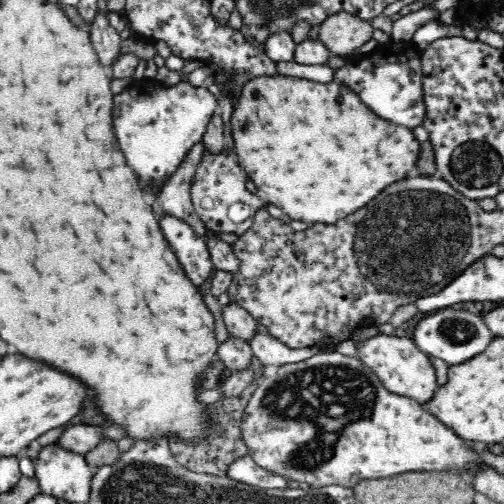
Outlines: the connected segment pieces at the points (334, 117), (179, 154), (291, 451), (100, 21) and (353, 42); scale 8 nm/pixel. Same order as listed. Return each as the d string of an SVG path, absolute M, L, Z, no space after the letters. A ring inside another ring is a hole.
M260 74L248 78L236 92L230 93L233 128L232 151L237 156L251 188L270 204L278 206L287 220L307 224L328 223L356 212L372 200L382 188L404 174L416 164L419 142L408 127L397 125L374 114L356 93L334 81L314 82L289 74Z
M188 81L174 86L153 83L145 88L130 84L113 96L110 114L116 140L146 191L156 195L178 172L192 148L203 142L216 106L216 99L208 94L206 85L192 86Z
M337 350L331 352L320 352L311 356L308 360L302 362L288 362L282 366L274 367L273 370L264 376L260 384L256 386L246 407L241 424L242 434L249 448L249 455L260 466L273 470L276 474L281 474L289 480L307 482L314 488L328 486L330 484L345 485L346 488L355 487L361 480L366 479L384 479L384 476L394 476L400 472L412 472L412 474L424 472L440 472L444 474L450 471L451 474L474 480L480 473L492 469L486 465L484 458L468 444L461 436L458 436L451 428L448 428L443 422L440 422L434 415L424 412L422 404L409 396L402 396L397 392L392 392L386 388L382 381L360 361L352 356L344 356Z
M98 10L94 20L90 24L89 39L95 48L101 63L108 67L110 62L116 60L119 48L123 42L119 30L116 30L110 22L109 11Z
M338 10L330 16L326 16L320 23L319 39L326 44L332 53L348 55L354 48L360 48L364 41L372 40L372 31L371 20L364 20L347 10Z

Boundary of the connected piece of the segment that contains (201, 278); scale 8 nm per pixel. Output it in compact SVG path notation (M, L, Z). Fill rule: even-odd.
M172 216L162 217L161 224L186 274L194 284L203 287L216 269L207 245L208 233L198 233Z

